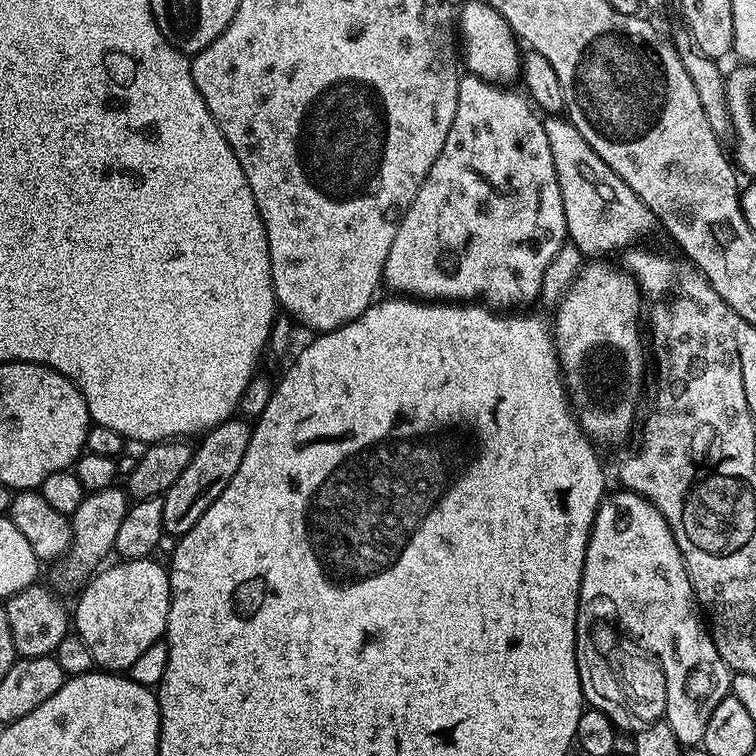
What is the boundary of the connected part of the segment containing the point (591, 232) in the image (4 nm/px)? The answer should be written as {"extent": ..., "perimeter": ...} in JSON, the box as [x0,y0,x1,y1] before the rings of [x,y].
{"extent":[543,114,655,258],"perimeter":[[[552,114],[543,119],[547,142],[554,157],[556,177],[563,198],[569,241],[588,258],[635,243],[638,235],[655,227],[653,212],[634,190],[619,178],[565,117]]]}

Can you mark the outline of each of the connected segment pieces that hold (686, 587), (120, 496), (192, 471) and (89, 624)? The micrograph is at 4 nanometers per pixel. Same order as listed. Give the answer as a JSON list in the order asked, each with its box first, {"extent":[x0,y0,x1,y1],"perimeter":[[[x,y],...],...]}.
[{"extent":[580,490,734,746],"perimeter":[[[616,490],[613,496],[612,493],[605,495],[600,501],[600,509],[596,511],[592,533],[586,546],[580,592],[586,592],[586,596],[602,592],[612,598],[617,623],[620,622],[637,640],[635,643],[639,647],[652,650],[658,661],[659,675],[664,675],[662,694],[666,698],[666,706],[662,712],[663,715],[668,715],[665,716],[666,723],[670,730],[674,730],[674,738],[678,738],[681,746],[703,745],[706,722],[710,722],[714,706],[718,706],[722,698],[730,695],[734,673],[714,646],[711,631],[686,574],[678,542],[674,542],[674,534],[666,518],[662,518],[660,511],[645,496],[627,490]]]},{"extent":[58,486,130,585],"perimeter":[[[120,486],[103,488],[85,495],[82,506],[78,506],[78,510],[70,516],[72,544],[68,547],[67,556],[63,557],[58,564],[62,583],[83,585],[109,559],[108,552],[110,556],[115,549],[118,530],[122,527],[122,518],[126,518],[129,507],[130,497]]]},{"extent":[162,419,253,538],"perimeter":[[[247,419],[224,420],[201,439],[204,441],[200,445],[198,443],[195,445],[186,470],[182,470],[182,474],[178,474],[178,482],[174,482],[174,486],[170,486],[170,490],[163,493],[162,496],[162,526],[167,535],[177,538],[185,536],[198,522],[198,518],[202,518],[202,514],[206,514],[206,510],[216,501],[218,494],[222,494],[222,490],[226,490],[226,486],[230,482],[230,478],[234,478],[238,466],[242,466],[246,446],[250,446],[252,430],[253,425]]]},{"extent":[74,558,172,673],"perimeter":[[[152,558],[121,559],[116,562],[120,564],[109,563],[79,589],[76,608],[74,604],[74,632],[90,646],[92,662],[97,669],[123,673],[134,666],[135,660],[149,646],[165,639],[172,587],[168,581],[169,569],[154,561]]]}]

